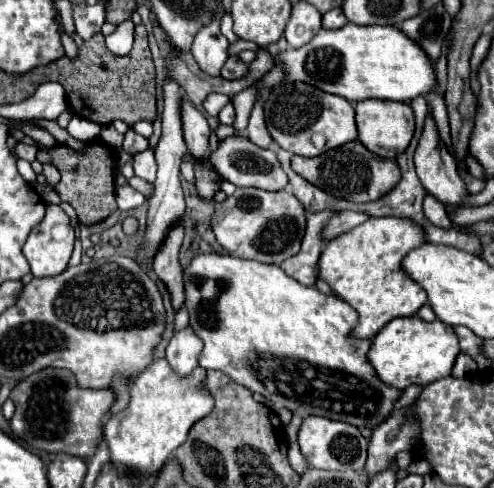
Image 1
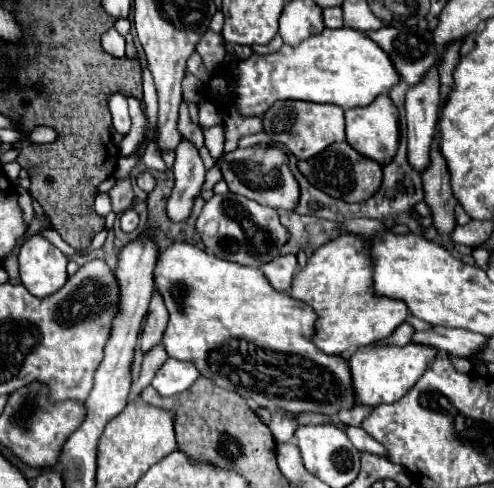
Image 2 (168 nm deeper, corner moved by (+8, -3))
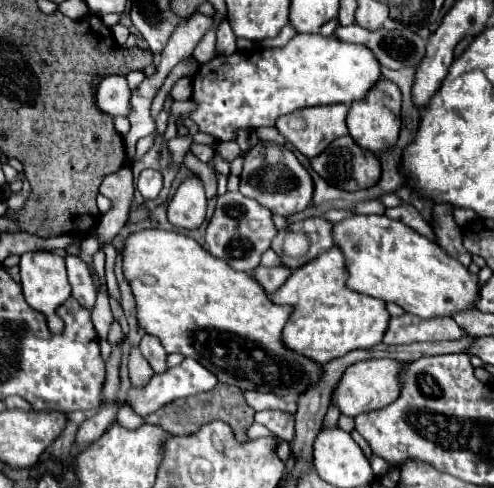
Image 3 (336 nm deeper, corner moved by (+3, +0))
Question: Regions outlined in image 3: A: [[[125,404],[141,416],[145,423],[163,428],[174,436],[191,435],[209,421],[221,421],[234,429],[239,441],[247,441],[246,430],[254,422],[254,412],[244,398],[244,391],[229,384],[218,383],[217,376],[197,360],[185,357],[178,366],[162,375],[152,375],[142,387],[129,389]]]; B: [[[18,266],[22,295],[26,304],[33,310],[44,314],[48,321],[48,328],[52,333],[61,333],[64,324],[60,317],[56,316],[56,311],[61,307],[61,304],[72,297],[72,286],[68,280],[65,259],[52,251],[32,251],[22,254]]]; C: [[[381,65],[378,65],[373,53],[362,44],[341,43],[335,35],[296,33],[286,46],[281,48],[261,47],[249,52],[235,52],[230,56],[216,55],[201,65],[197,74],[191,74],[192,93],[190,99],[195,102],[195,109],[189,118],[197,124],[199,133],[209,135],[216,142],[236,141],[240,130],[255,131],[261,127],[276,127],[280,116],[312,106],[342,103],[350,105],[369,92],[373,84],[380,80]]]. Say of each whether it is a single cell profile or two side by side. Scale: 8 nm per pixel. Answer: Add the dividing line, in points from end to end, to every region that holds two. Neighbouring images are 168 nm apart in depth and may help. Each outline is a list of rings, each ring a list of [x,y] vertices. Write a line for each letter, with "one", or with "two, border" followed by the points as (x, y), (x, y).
A: two, border (217, 382), (211, 390), (172, 399), (143, 418)
B: one
C: one

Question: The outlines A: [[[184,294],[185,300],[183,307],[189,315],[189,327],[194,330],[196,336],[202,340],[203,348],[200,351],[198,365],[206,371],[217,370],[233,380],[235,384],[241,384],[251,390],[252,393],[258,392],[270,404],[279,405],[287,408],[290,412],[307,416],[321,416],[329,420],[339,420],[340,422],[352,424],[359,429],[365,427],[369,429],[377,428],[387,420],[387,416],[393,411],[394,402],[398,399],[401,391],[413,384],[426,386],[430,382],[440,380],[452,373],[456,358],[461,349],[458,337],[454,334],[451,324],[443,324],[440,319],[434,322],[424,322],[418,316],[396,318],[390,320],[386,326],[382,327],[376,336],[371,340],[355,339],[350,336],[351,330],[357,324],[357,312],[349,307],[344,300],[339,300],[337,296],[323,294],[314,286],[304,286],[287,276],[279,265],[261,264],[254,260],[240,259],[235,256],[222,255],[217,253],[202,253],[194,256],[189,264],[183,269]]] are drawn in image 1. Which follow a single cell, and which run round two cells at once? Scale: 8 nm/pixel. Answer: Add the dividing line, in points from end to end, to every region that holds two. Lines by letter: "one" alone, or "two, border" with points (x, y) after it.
A: two, border (371, 340), (366, 352), (366, 359), (383, 383), (401, 390)

